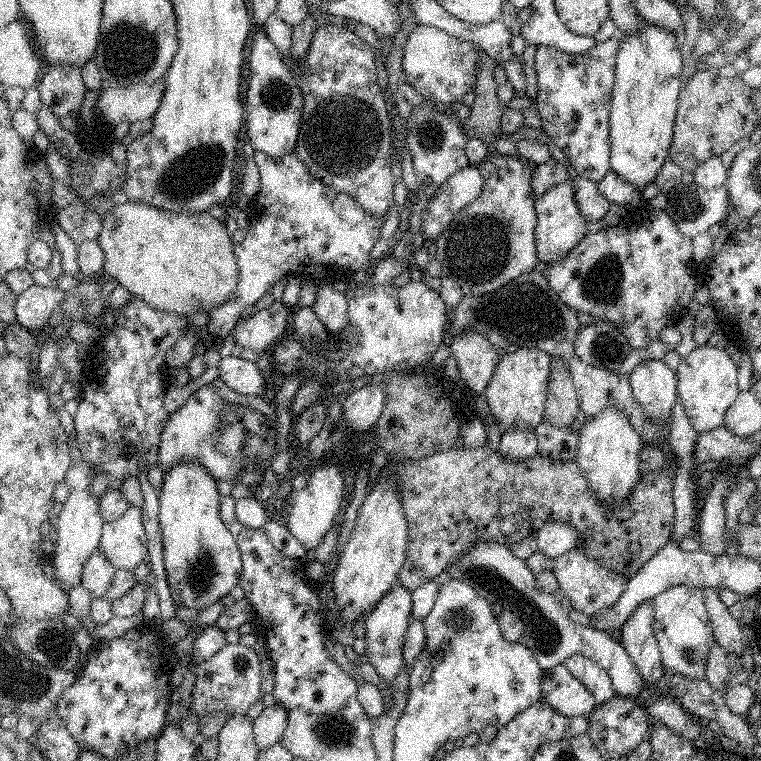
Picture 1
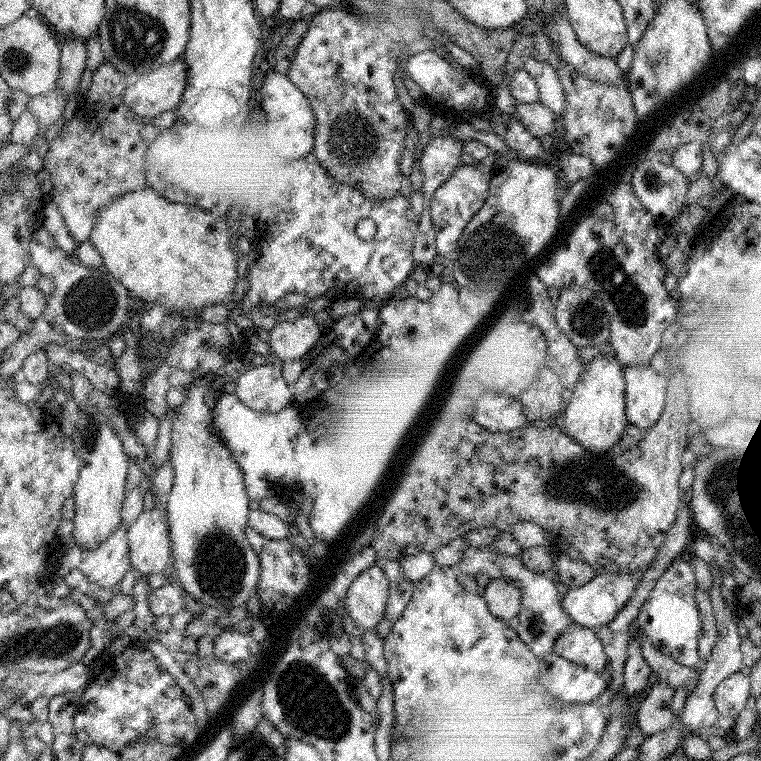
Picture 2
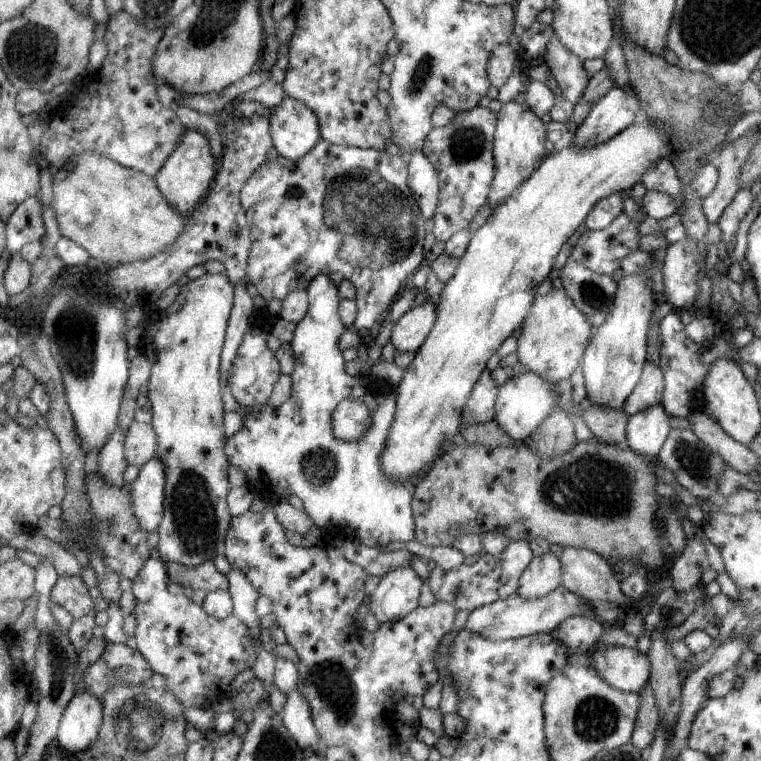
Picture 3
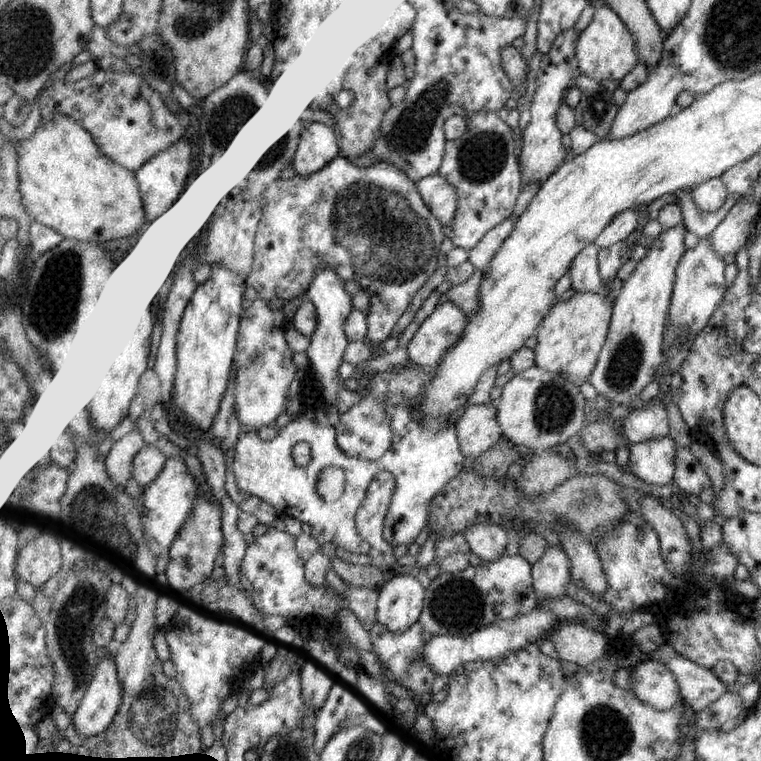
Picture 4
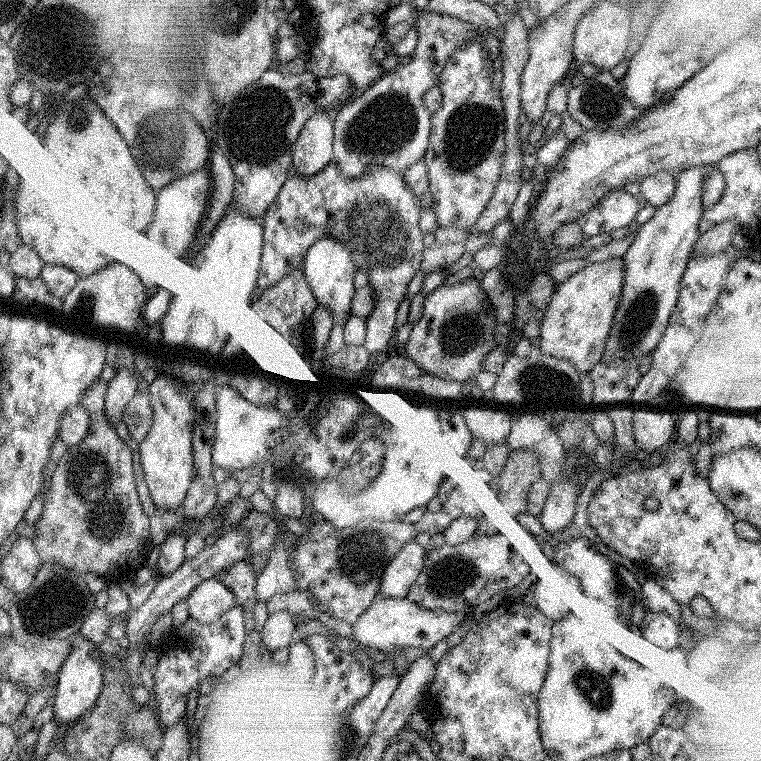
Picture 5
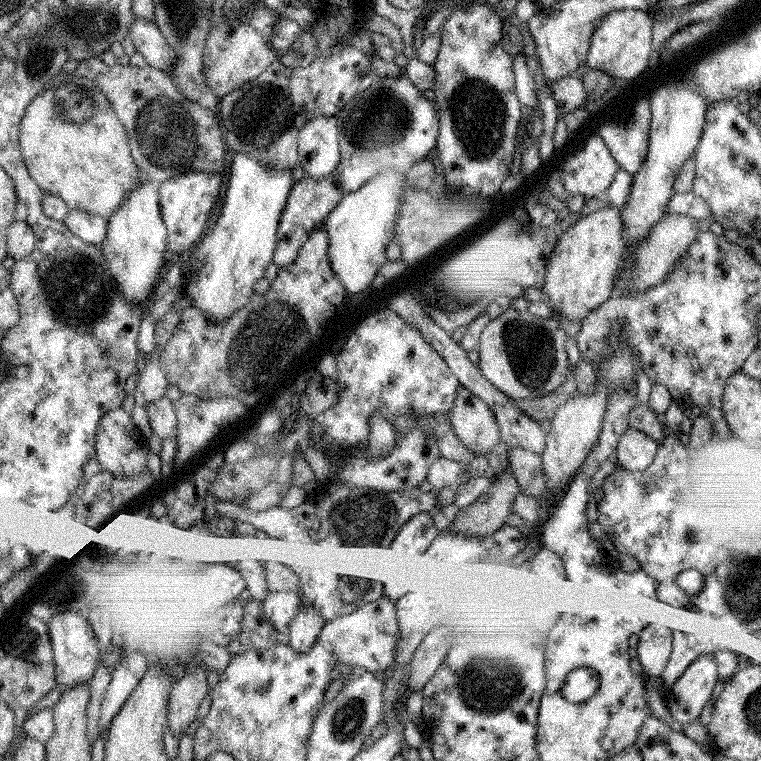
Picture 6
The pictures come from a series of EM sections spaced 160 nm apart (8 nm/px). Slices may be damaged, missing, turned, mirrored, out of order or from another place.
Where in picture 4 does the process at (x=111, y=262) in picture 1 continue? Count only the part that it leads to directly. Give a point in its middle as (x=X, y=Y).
(x=67, y=183)

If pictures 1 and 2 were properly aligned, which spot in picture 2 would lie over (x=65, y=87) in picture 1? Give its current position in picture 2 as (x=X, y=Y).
(x=71, y=91)

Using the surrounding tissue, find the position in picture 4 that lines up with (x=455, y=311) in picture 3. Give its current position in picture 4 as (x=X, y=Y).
(x=465, y=330)

